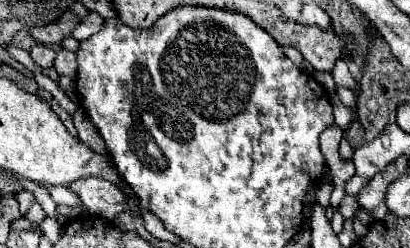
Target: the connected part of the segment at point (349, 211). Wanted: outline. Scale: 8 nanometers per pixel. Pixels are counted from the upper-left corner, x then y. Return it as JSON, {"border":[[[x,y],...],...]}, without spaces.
{"border":[[[347,195],[343,201],[341,201],[341,215],[343,217],[353,217],[355,211],[359,211],[359,203],[355,199],[355,195]]]}

